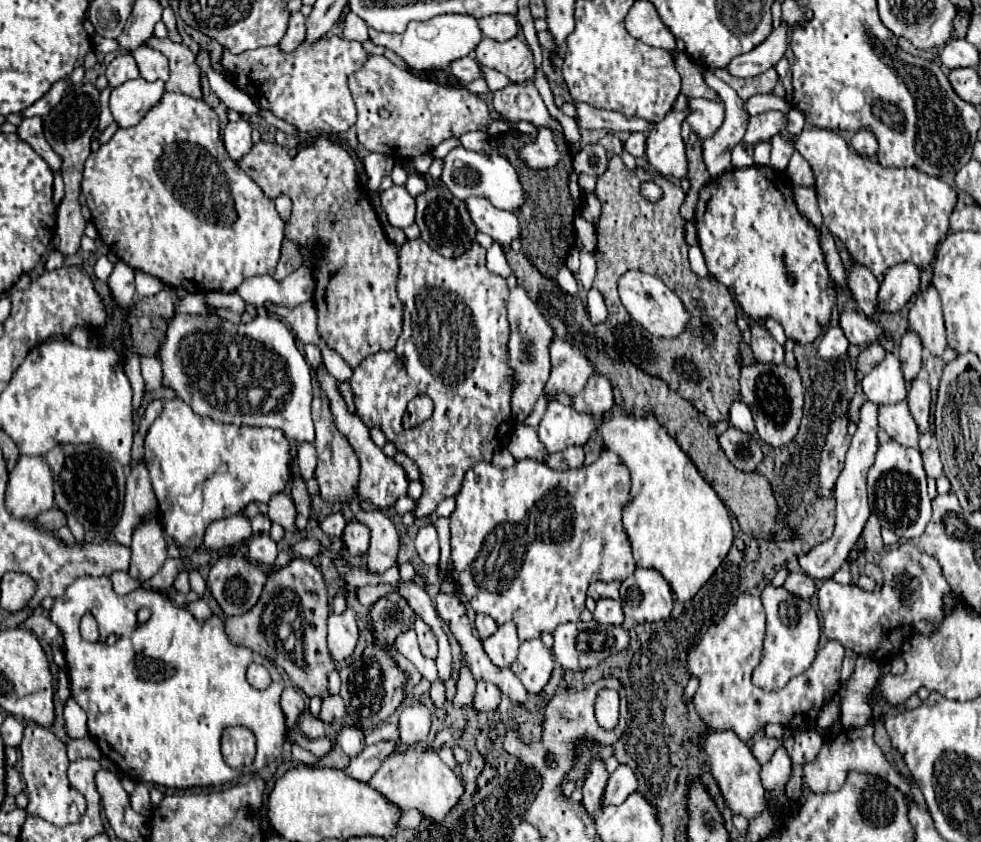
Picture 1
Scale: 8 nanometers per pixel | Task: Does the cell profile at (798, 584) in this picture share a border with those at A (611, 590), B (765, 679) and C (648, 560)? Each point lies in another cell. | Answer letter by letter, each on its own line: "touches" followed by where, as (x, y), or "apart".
A: apart
B: touches (795, 594)
C: apart

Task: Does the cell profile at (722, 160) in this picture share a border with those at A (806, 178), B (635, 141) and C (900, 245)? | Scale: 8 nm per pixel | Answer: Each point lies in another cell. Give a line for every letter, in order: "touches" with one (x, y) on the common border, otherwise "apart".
A: apart
B: apart
C: touches (746, 128)

